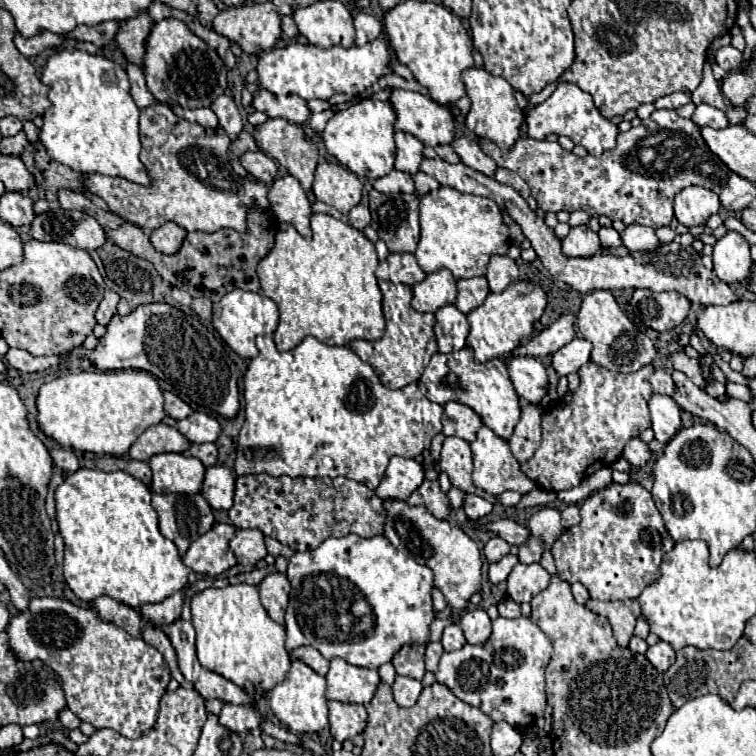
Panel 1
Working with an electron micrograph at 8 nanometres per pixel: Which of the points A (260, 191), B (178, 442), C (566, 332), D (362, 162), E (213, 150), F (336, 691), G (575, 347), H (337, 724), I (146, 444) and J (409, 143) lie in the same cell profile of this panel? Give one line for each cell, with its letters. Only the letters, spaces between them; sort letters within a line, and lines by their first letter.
A E
B I
C
D
F
G
H
J

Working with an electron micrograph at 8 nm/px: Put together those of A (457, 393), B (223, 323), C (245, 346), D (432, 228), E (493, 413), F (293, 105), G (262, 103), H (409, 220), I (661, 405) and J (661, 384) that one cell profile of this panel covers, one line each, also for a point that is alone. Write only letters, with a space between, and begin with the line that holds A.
A E
B C
D
F G
H
I
J

